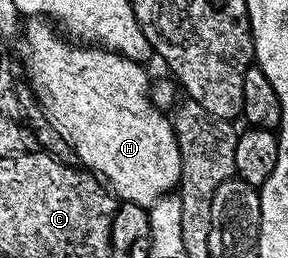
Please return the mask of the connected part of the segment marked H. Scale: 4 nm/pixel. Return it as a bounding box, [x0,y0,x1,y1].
[24,17,181,209]

